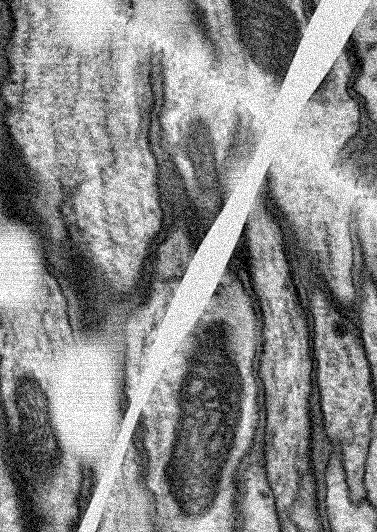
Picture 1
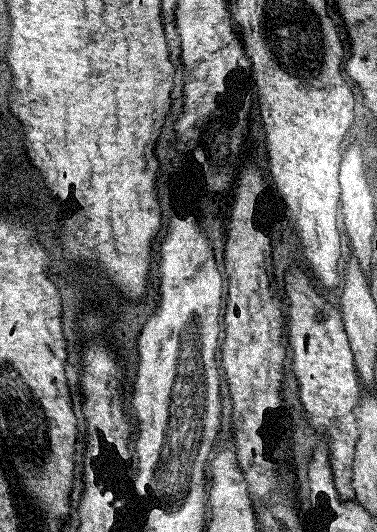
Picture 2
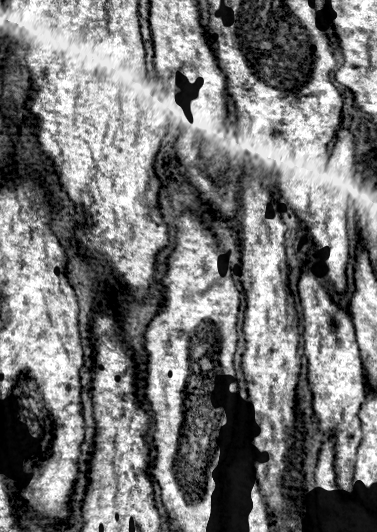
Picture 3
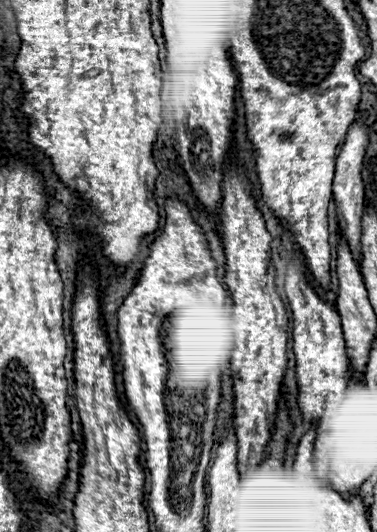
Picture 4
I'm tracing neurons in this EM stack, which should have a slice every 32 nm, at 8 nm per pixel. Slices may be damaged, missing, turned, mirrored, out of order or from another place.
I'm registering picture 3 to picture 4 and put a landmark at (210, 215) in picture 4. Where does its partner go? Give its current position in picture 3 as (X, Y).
(225, 214)

